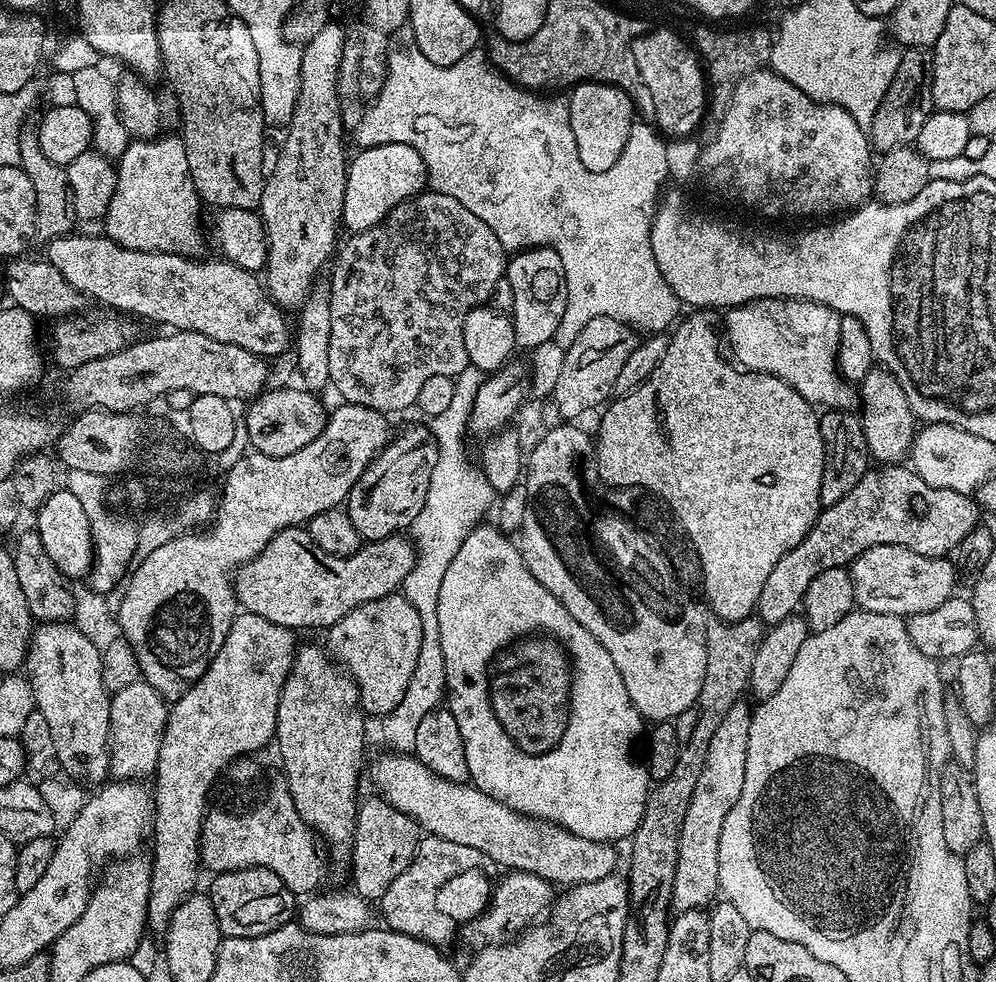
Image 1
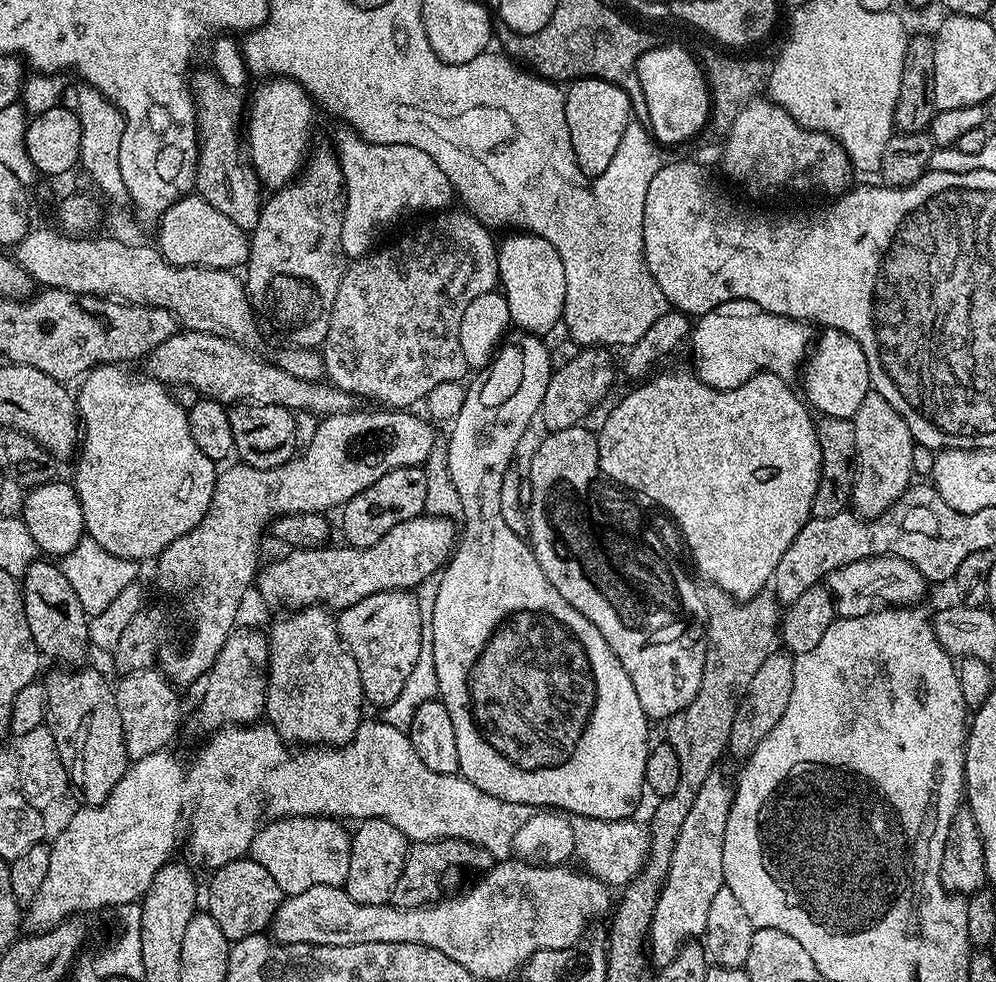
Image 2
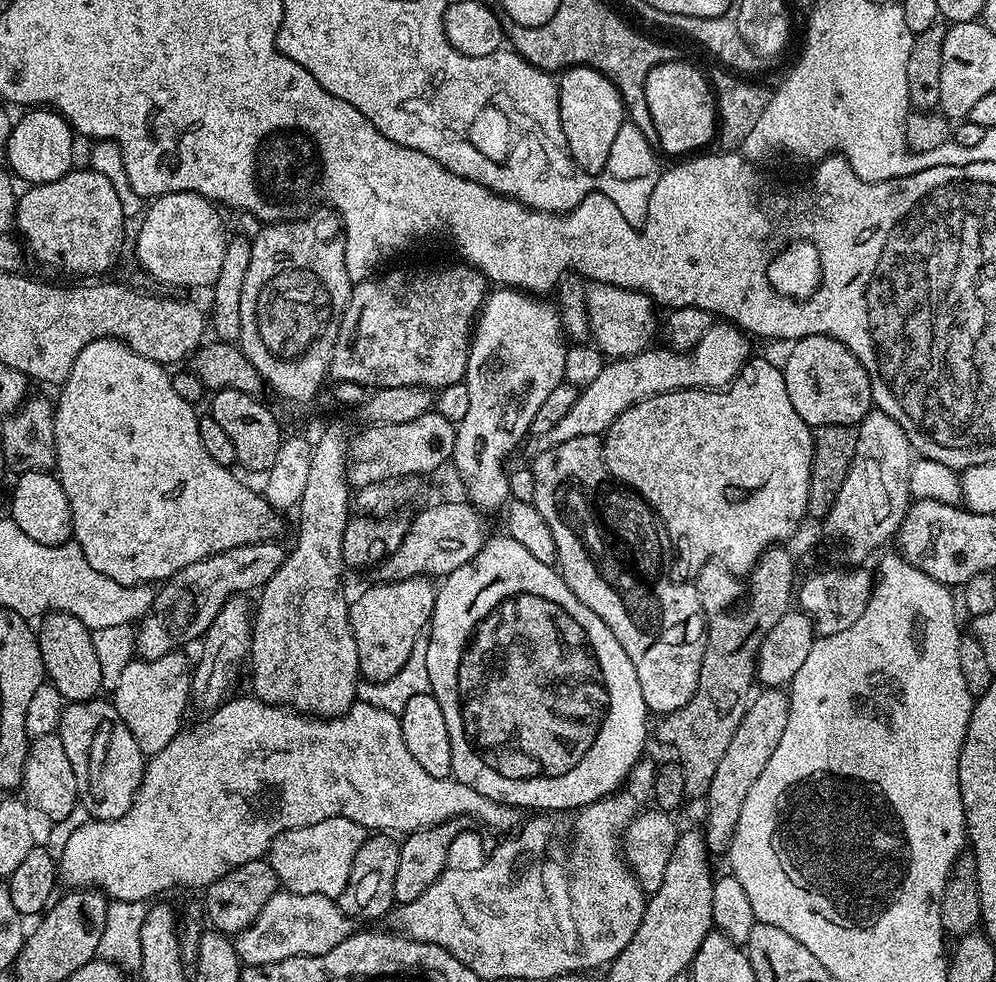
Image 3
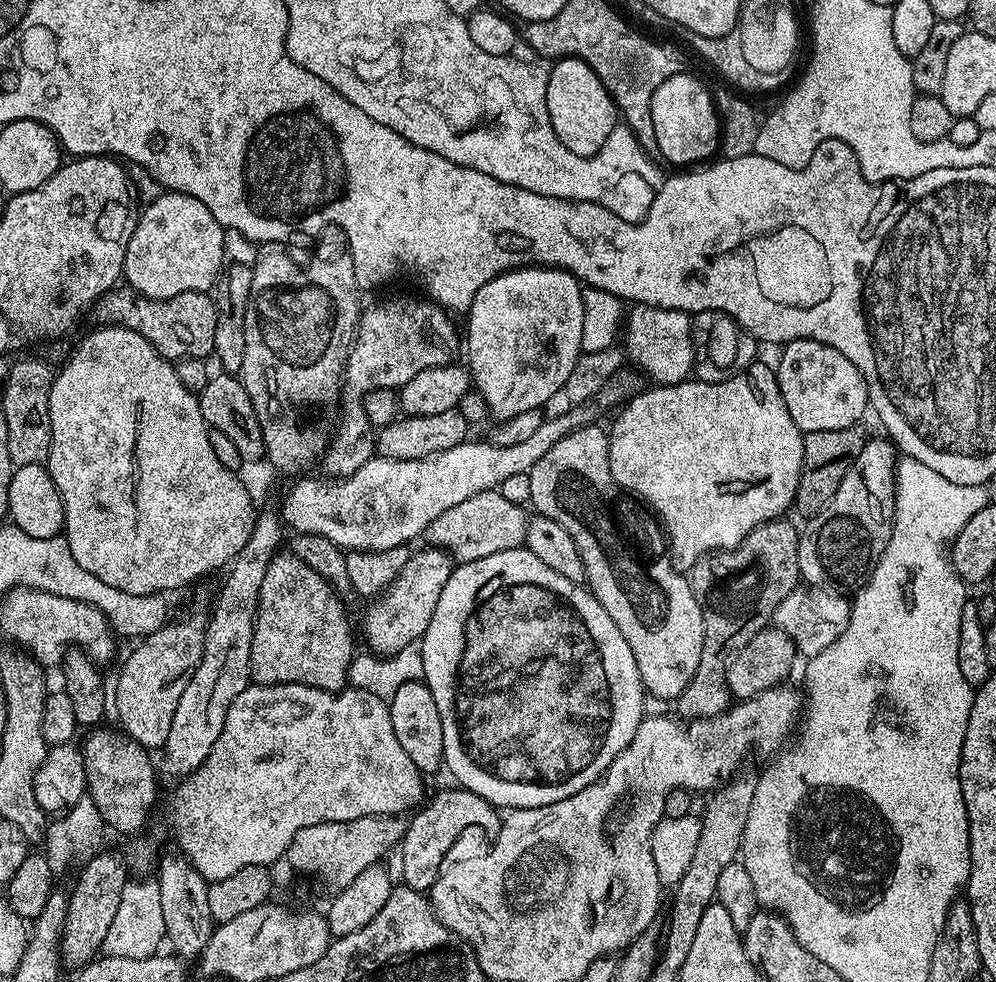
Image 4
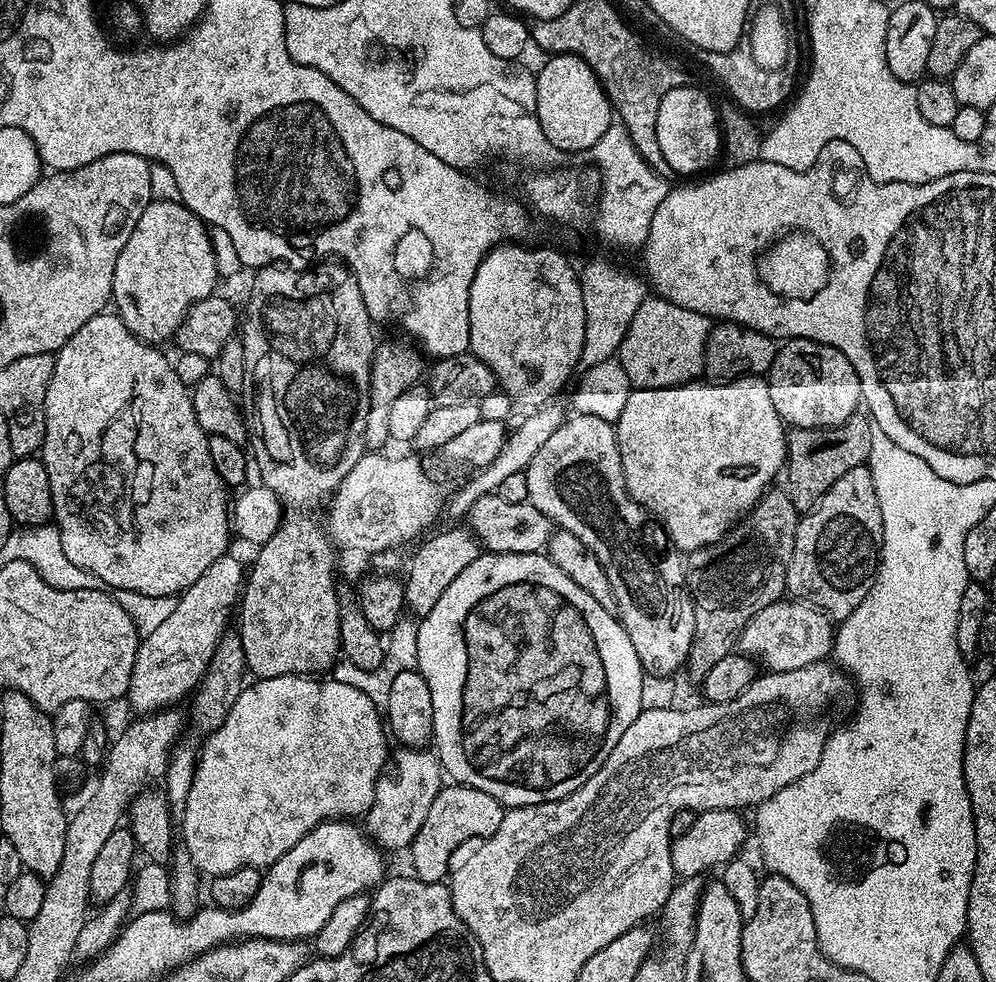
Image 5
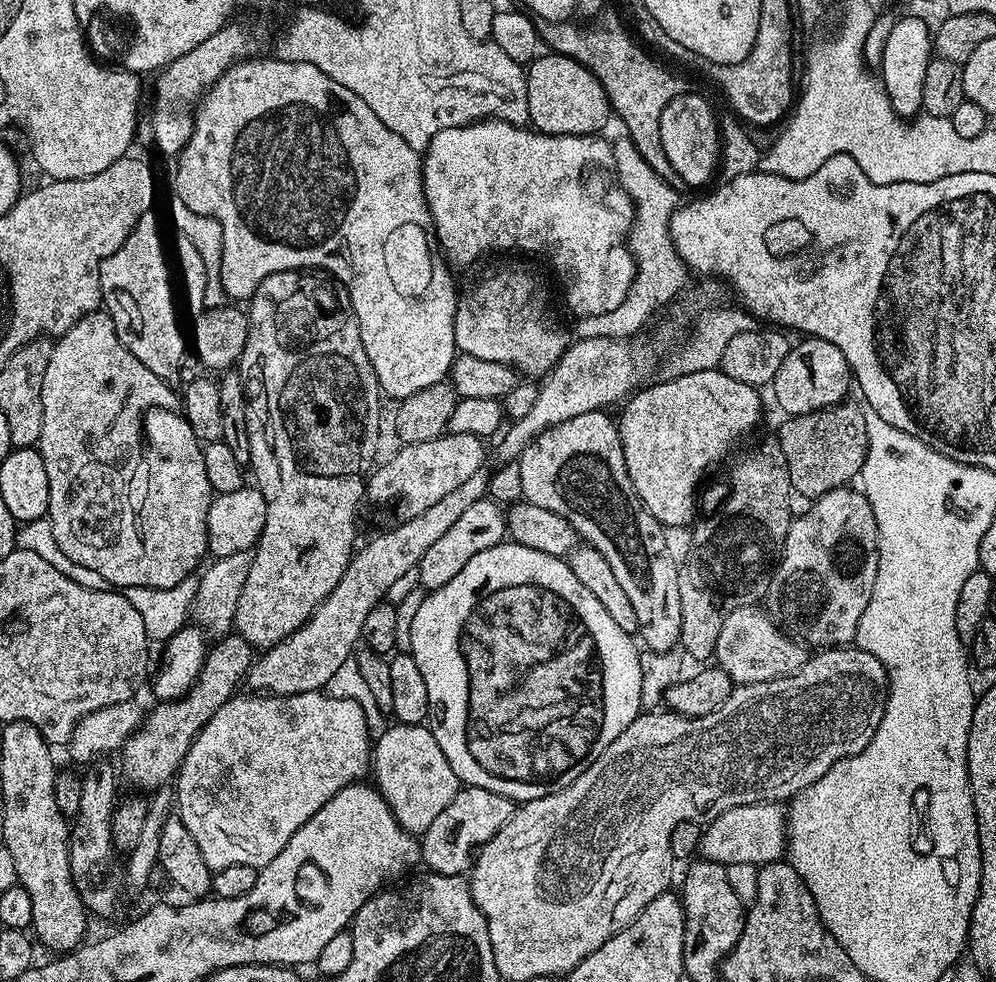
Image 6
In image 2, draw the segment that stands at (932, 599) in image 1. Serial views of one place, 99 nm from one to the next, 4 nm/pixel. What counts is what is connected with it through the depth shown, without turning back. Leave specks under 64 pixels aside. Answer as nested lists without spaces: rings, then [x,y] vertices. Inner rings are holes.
[[[867,556],[831,572],[826,586],[832,591],[837,617],[865,616],[885,606],[912,606],[924,596],[926,581],[909,560],[897,556]]]

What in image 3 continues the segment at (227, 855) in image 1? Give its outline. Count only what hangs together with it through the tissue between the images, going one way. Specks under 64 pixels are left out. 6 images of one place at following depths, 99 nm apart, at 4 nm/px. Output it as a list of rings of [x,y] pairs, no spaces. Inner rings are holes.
[[[326,818],[294,830],[286,830],[274,838],[266,859],[281,885],[294,894],[322,894],[338,898],[350,882],[350,866],[354,866],[354,854],[362,850],[366,830],[358,822],[346,818]]]

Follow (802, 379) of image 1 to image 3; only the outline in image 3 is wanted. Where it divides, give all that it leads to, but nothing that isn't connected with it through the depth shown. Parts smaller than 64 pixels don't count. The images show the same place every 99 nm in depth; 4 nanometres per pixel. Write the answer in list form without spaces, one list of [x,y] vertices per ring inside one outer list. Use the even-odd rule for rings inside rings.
[[[713,322],[702,334],[698,346],[690,350],[673,350],[667,346],[649,346],[643,352],[633,356],[621,356],[605,363],[601,373],[589,384],[583,385],[577,394],[577,400],[570,410],[550,430],[535,437],[535,451],[537,453],[550,450],[562,442],[570,442],[570,438],[586,438],[587,436],[603,437],[610,425],[616,421],[618,414],[622,414],[630,406],[642,402],[648,396],[657,396],[667,392],[677,392],[680,388],[706,388],[709,390],[719,390],[728,387],[732,379],[736,377],[741,368],[748,363],[750,353],[748,353],[749,337],[741,329],[731,322]]]

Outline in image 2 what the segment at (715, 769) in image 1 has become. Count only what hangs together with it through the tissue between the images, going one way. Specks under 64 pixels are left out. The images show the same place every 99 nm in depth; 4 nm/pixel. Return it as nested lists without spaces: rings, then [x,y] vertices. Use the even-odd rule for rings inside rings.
[[[717,770],[702,782],[702,790],[698,790],[698,798],[690,805],[686,814],[686,822],[682,822],[682,834],[678,834],[678,842],[674,846],[674,854],[670,858],[670,870],[664,879],[664,885],[658,898],[658,906],[654,906],[654,918],[648,931],[647,951],[653,965],[663,966],[674,962],[674,958],[685,944],[703,937],[706,930],[706,918],[710,915],[710,905],[714,902],[714,894],[725,887],[722,870],[722,842],[726,834],[726,818],[730,818],[730,806],[734,795],[733,785]]]

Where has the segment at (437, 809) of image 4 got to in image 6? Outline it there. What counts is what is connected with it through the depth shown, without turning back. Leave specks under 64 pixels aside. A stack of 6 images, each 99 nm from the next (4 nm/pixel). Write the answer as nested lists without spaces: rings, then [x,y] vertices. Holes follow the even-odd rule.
[[[461,787],[460,793],[430,822],[430,826],[419,837],[420,859],[423,867],[429,872],[464,876],[474,863],[474,853],[512,817],[513,801],[506,799],[502,794],[494,794],[490,790],[481,788]]]

